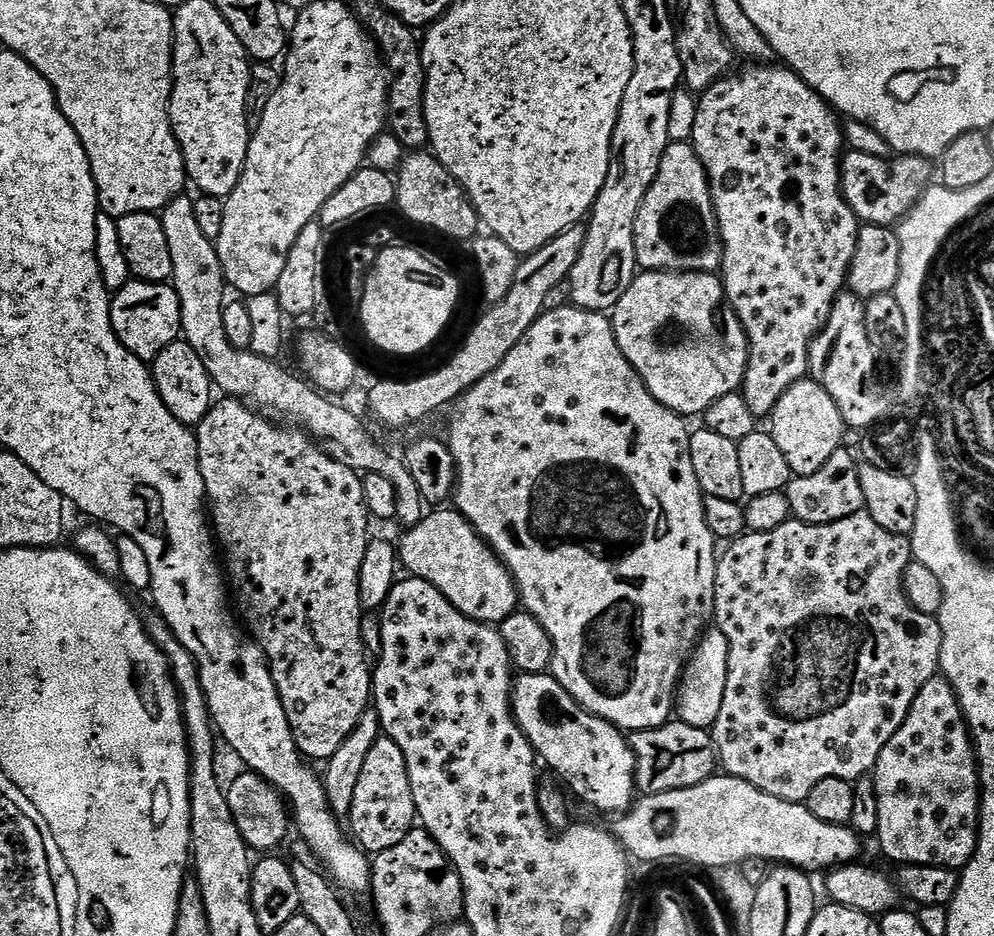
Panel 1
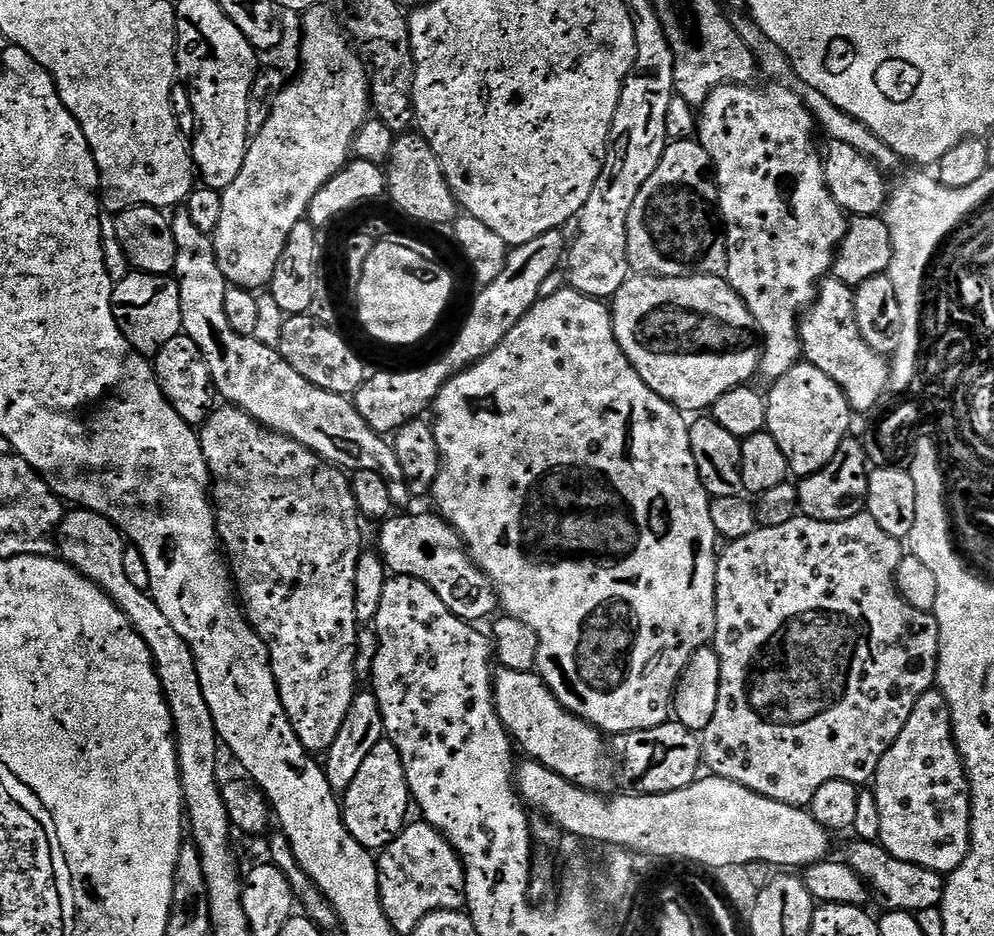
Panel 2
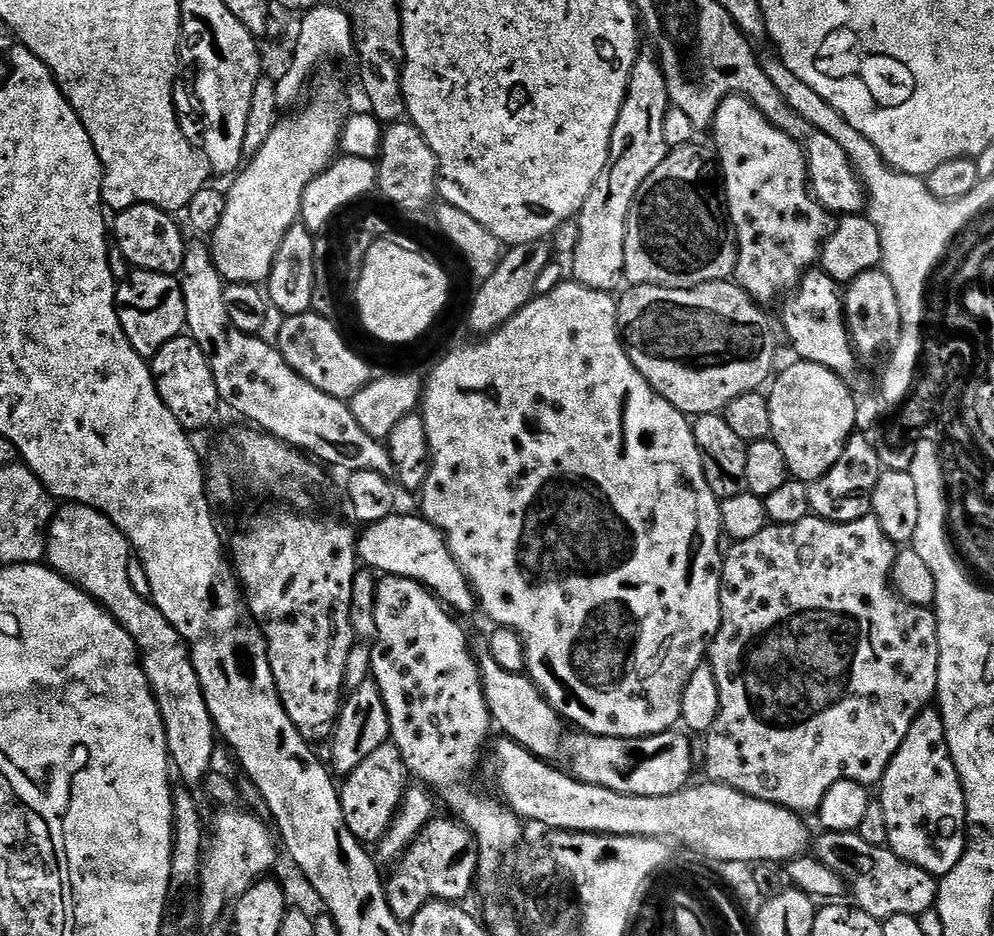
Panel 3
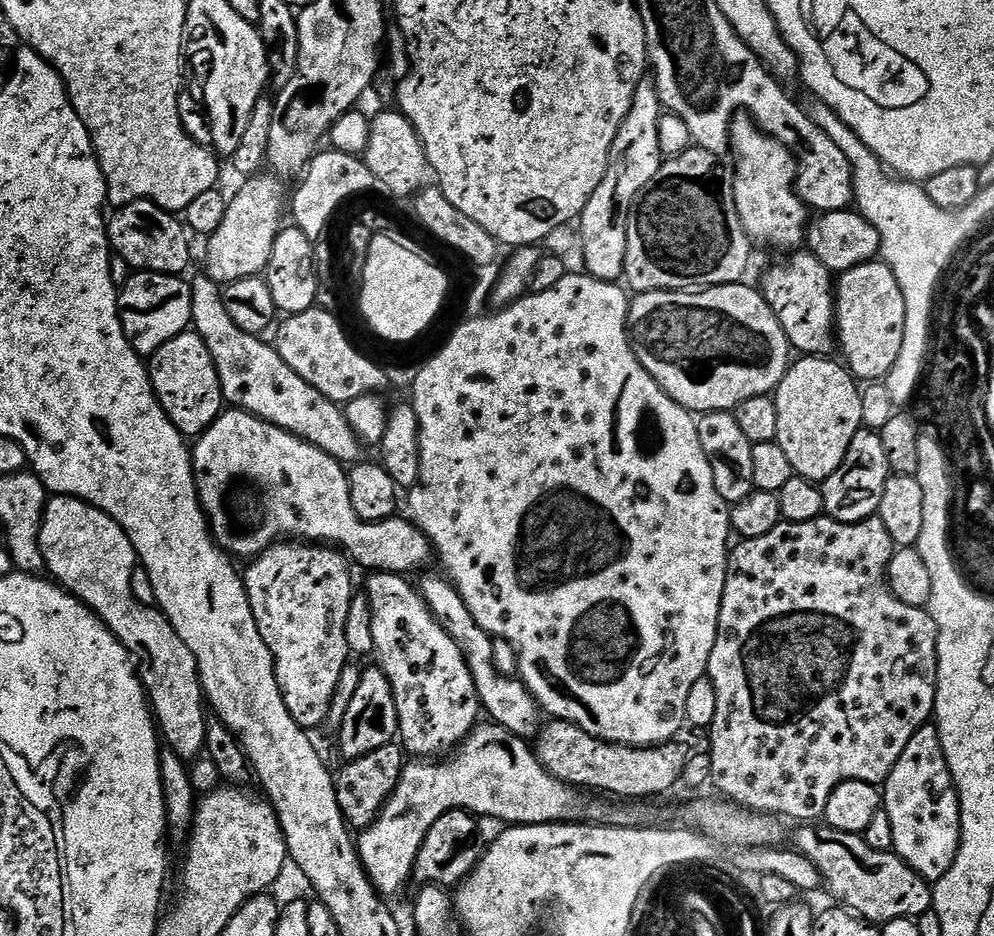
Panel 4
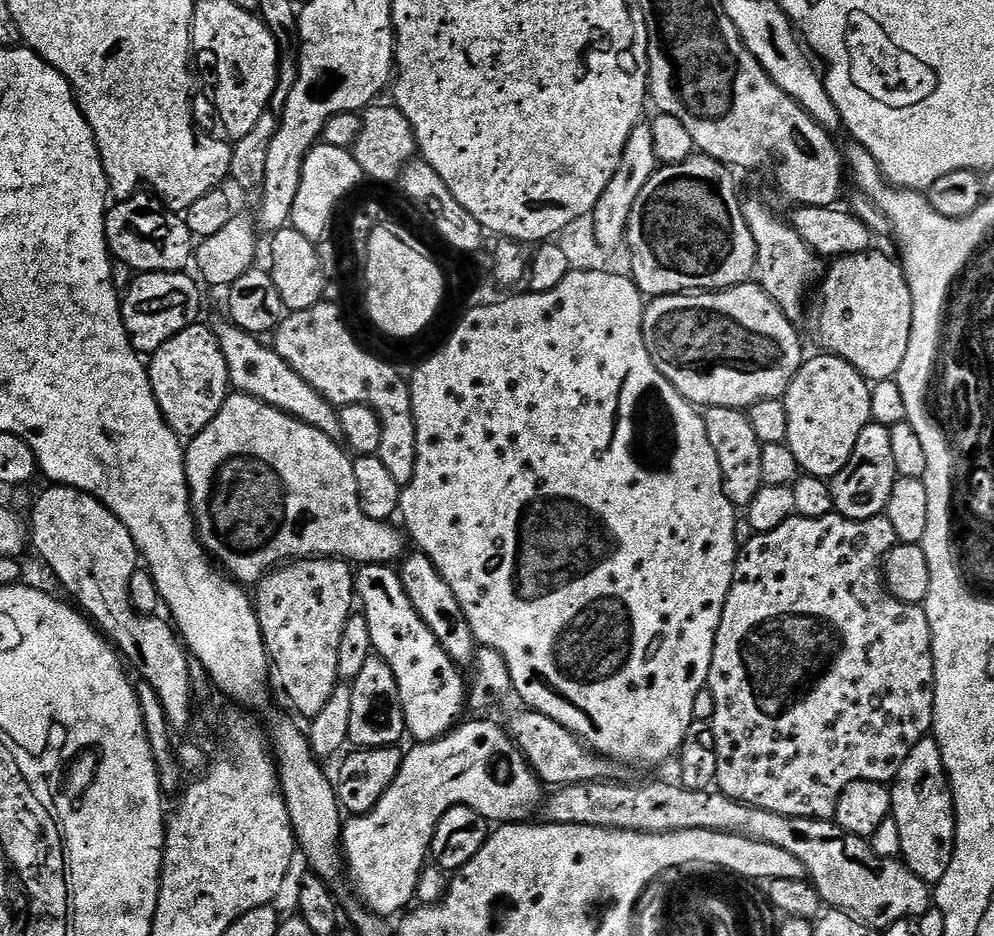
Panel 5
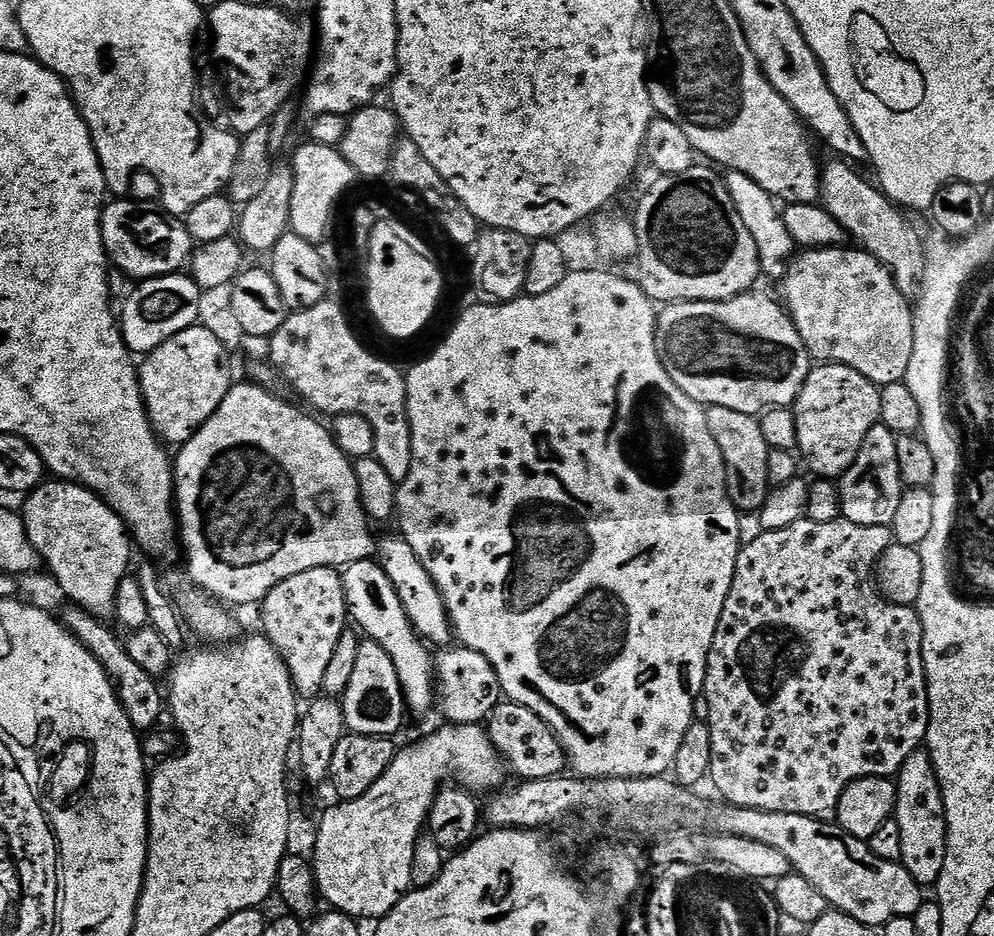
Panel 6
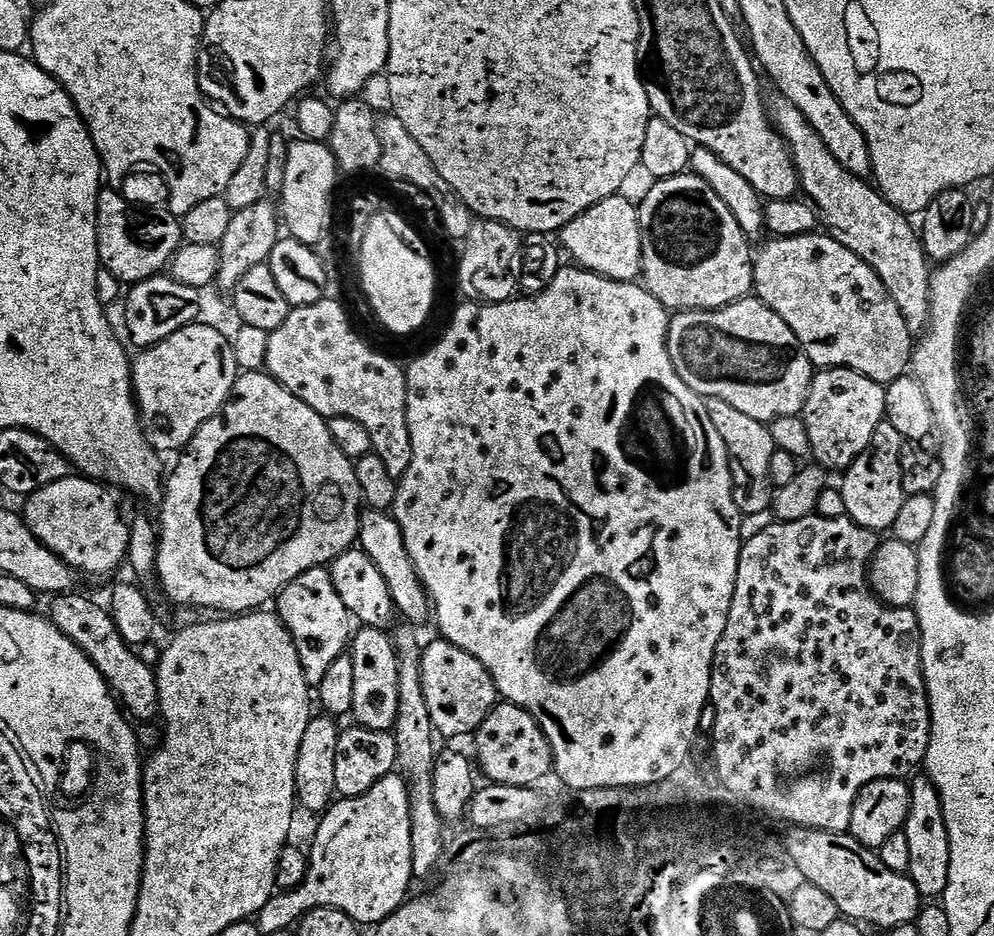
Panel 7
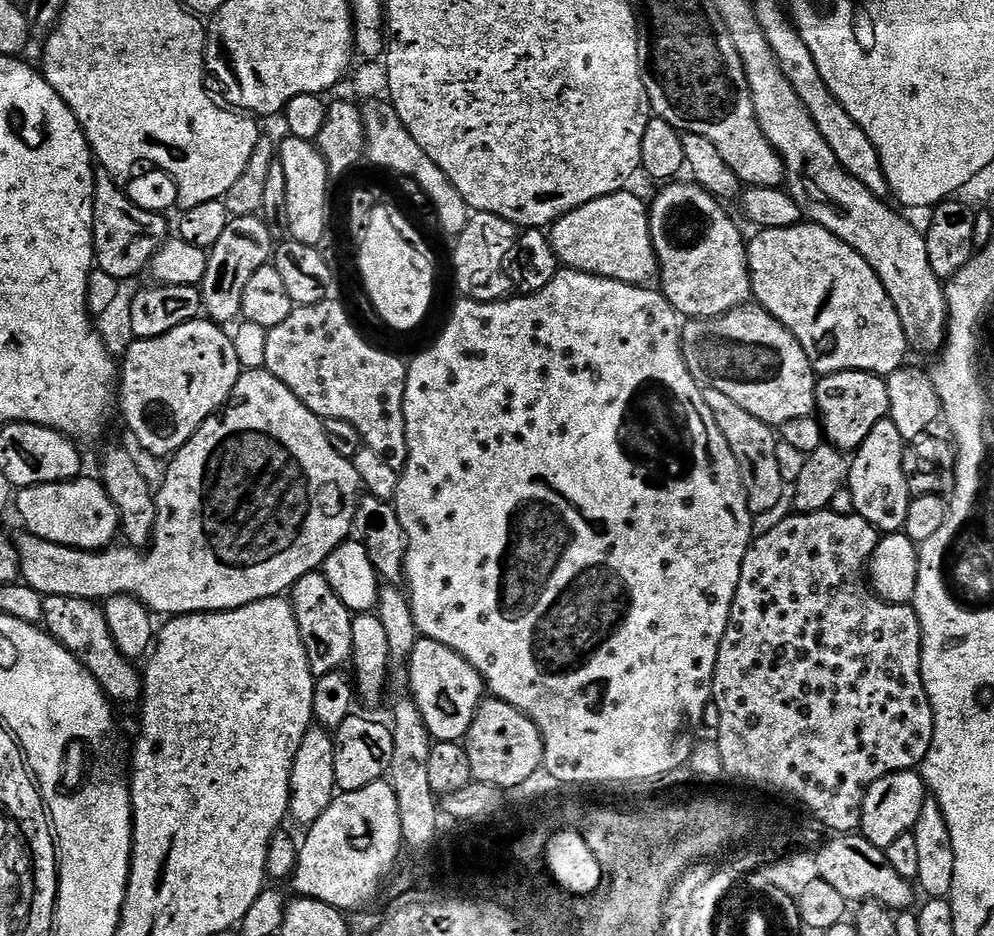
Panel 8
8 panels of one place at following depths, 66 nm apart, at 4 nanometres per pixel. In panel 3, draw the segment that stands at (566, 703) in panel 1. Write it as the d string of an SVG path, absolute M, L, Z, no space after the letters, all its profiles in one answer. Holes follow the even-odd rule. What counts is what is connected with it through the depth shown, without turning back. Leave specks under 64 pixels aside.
M488 646L482 647L481 652L475 653L477 664L480 665L480 677L482 678L482 686L484 687L484 697L488 703L488 709L492 715L493 725L497 729L501 728L503 735L509 740L518 742L526 750L530 750L535 756L541 760L551 761L552 755L557 755L558 749L562 744L562 737L566 732L565 721L550 706L550 702L541 694L539 686L537 686L532 677L519 672L511 672L504 670L491 656L491 650Z

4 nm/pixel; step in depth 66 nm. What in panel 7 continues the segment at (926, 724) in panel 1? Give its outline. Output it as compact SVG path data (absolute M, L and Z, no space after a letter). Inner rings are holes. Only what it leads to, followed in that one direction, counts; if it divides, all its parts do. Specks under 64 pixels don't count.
M927 778L915 780L910 784L910 814L902 829L910 846L910 866L906 875L912 879L914 886L918 886L921 897L940 898L943 897L946 882L950 878L950 838L944 825L940 792Z

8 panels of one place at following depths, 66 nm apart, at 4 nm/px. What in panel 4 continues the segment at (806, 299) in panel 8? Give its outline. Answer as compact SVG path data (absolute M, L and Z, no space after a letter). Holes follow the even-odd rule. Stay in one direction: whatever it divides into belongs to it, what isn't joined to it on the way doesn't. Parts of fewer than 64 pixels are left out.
M873 262L854 266L854 270L839 273L834 295L836 297L836 339L839 351L844 351L843 359L847 367L856 374L891 372L894 362L898 362L898 354L902 354L902 338L906 334L906 298L902 298L902 286L898 286L898 278L894 278L890 266L883 262Z

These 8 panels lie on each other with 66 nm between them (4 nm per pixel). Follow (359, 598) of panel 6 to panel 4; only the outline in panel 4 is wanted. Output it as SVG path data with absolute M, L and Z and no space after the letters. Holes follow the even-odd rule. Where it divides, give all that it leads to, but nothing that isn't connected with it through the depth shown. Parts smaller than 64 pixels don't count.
M373 571L369 576L366 591L374 626L375 663L392 683L398 706L399 743L412 758L443 757L469 736L482 716L468 663L432 617L423 596L404 581L407 579L403 575Z

